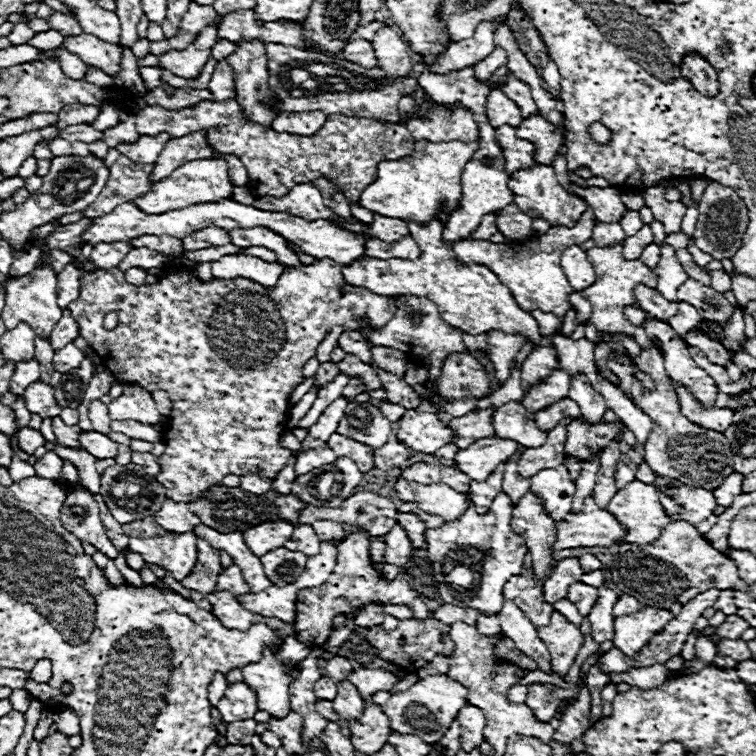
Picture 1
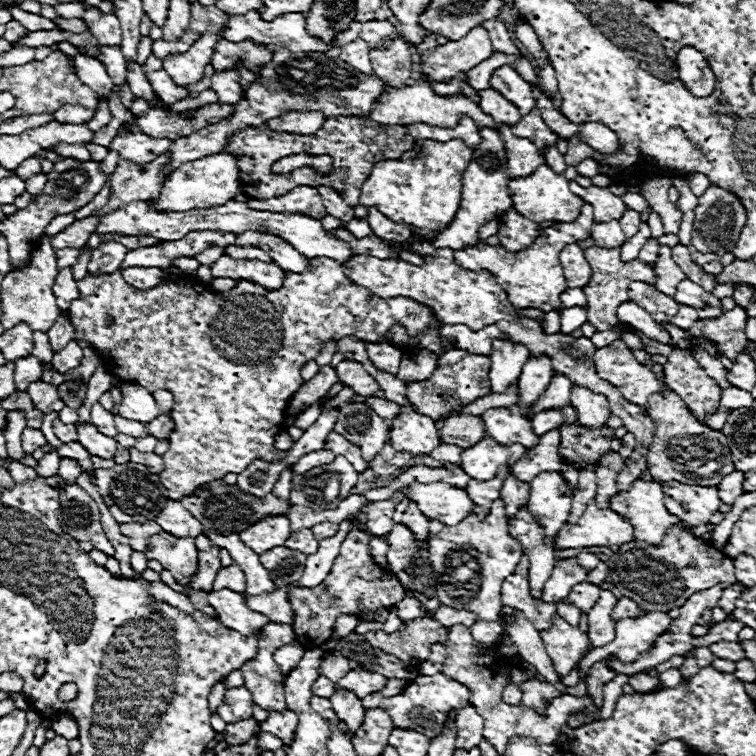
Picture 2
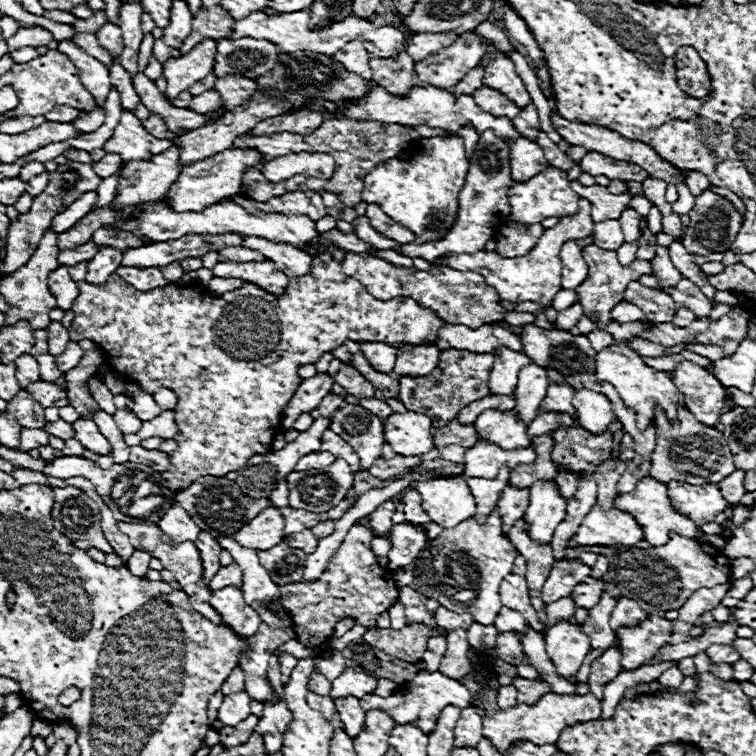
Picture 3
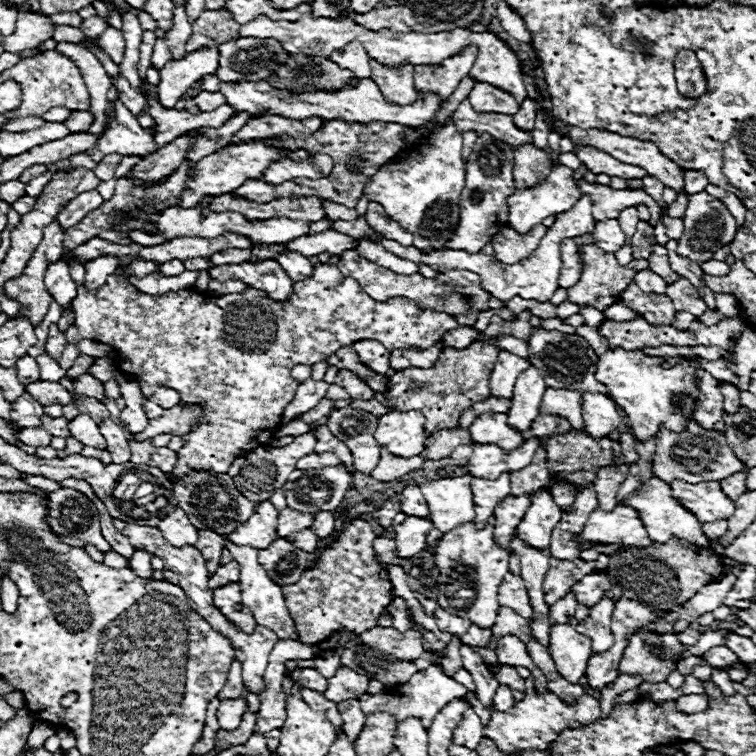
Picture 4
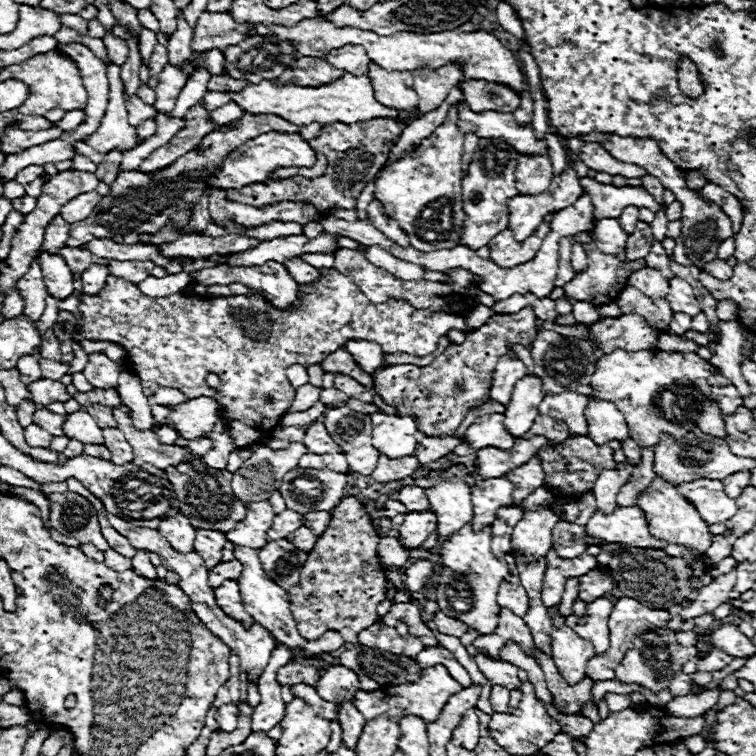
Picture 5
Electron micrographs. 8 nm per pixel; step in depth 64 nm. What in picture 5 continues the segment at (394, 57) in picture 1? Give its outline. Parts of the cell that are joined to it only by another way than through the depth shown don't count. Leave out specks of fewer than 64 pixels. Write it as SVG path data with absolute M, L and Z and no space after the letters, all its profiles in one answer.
M370 62L368 78L374 84L374 96L382 106L410 116L410 120L398 120L400 124L406 126L418 118L412 112L418 106L418 94L412 88L412 72L386 72L384 68L378 68L378 64Z

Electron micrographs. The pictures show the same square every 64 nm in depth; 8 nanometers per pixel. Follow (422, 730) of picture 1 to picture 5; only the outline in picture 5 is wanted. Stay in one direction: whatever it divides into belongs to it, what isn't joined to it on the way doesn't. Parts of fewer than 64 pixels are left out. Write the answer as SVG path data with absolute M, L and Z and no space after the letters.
M436 664L436 666L430 666L424 670L422 678L418 682L408 682L408 684L400 684L400 686L386 686L386 688L380 688L380 690L374 690L374 692L368 692L368 690L358 690L354 694L354 704L358 708L358 712L362 712L362 716L366 720L374 720L382 714L388 714L392 716L394 720L400 720L408 714L412 716L418 716L422 718L424 722L434 722L444 704L448 702L448 698L454 694L454 692L460 692L462 686L448 674L446 666L442 664Z

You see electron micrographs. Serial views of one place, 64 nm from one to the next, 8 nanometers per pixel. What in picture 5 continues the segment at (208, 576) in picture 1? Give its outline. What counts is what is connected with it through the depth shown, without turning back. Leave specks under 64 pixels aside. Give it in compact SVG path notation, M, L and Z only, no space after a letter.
M196 528L194 550L198 552L198 556L202 556L206 568L214 568L222 560L222 548L224 548L226 542L228 540L226 540L226 536L222 532Z

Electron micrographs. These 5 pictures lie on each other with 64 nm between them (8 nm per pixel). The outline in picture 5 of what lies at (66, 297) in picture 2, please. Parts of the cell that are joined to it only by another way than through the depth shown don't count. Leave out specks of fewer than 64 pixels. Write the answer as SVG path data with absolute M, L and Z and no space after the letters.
M42 252L42 256L38 256L38 264L44 274L44 284L54 298L62 300L74 292L72 270L60 256L50 256L48 252Z

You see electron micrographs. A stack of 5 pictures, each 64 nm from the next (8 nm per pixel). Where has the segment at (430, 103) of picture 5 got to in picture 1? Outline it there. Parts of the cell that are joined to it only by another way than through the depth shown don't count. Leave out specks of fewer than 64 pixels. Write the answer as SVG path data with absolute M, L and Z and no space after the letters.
M484 22L478 24L470 40L450 42L446 52L442 52L442 56L438 56L438 60L432 66L428 66L428 70L434 74L448 74L452 70L468 68L484 60L488 54L492 54L492 50L494 50L494 22Z

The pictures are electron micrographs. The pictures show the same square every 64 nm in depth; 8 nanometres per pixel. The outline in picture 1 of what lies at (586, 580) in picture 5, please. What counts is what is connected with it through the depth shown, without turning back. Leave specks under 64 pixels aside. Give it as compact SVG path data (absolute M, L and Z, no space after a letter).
M576 582L568 588L568 596L566 596L582 616L588 616L590 608L594 606L594 602L598 600L598 588L588 586L584 582Z

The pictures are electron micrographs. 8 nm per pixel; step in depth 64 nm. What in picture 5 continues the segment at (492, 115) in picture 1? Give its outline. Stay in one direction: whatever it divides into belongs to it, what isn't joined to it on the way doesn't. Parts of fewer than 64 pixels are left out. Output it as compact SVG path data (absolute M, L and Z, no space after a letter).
M464 80L458 86L464 94L464 102L474 112L514 112L520 104L520 94L516 94L512 88L506 88L504 84L486 80Z

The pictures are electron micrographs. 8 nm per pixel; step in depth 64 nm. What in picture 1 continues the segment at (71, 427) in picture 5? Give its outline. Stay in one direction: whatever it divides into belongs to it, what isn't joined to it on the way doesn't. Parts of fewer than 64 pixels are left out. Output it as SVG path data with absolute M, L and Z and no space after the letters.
M96 430L82 432L78 440L82 440L82 448L90 452L94 458L116 458L118 454L118 444Z

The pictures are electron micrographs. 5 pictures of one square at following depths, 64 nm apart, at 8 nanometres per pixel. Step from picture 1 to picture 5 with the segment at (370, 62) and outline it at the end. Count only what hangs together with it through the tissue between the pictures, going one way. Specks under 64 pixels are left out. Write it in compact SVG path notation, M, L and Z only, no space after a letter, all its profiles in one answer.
M346 44L342 48L336 48L334 52L328 52L324 56L324 60L334 64L334 68L346 70L346 72L350 72L354 76L366 76L368 74L370 58L366 56L366 50L362 46Z

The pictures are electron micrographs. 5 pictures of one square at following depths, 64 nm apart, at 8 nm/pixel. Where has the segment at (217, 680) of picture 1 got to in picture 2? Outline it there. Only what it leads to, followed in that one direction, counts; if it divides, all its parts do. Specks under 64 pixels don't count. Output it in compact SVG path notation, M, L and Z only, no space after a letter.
M218 682L218 684L212 688L212 692L210 692L210 698L208 698L208 708L210 708L210 712L216 712L216 708L222 704L224 692L226 692L226 688L224 688L224 682Z

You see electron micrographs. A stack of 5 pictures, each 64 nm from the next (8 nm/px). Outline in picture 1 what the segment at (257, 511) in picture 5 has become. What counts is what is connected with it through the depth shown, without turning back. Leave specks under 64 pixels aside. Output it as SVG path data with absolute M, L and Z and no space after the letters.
M286 520L276 522L262 522L250 530L242 532L242 538L246 540L246 546L256 554L262 556L274 548L284 546L286 540L290 540L294 526Z

